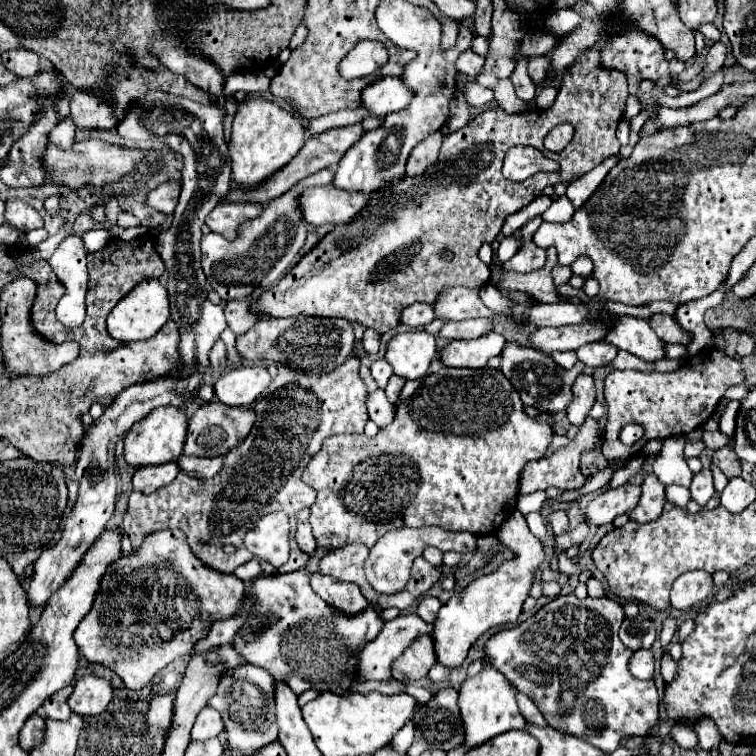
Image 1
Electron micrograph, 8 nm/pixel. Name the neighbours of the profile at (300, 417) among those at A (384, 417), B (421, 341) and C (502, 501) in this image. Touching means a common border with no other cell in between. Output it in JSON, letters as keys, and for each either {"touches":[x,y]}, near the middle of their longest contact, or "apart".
{"A":{"touches":[365,407]},"B":"apart","C":{"touches":[314,455]}}

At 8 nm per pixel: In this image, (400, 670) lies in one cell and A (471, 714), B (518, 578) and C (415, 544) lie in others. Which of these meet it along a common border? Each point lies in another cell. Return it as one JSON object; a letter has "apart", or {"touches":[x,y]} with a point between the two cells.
{"A":"apart","B":{"touches":[433,648]},"C":"apart"}

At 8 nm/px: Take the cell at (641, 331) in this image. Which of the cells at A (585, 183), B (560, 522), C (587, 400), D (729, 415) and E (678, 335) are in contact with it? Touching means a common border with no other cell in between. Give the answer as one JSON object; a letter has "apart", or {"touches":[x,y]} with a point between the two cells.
{"A":"apart","B":"apart","C":"apart","D":"apart","E":{"touches":[656,332]}}

